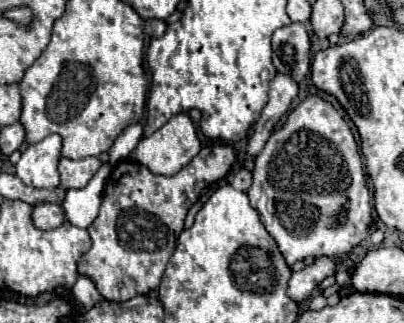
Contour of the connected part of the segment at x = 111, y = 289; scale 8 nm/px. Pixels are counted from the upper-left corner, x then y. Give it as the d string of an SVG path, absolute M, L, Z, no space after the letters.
M212 144L204 146L198 156L174 176L156 176L130 158L114 164L104 186L100 214L88 228L92 248L80 258L78 272L88 276L106 300L114 302L156 290L184 228L188 208L206 186L228 174L234 160L236 154L232 146Z

